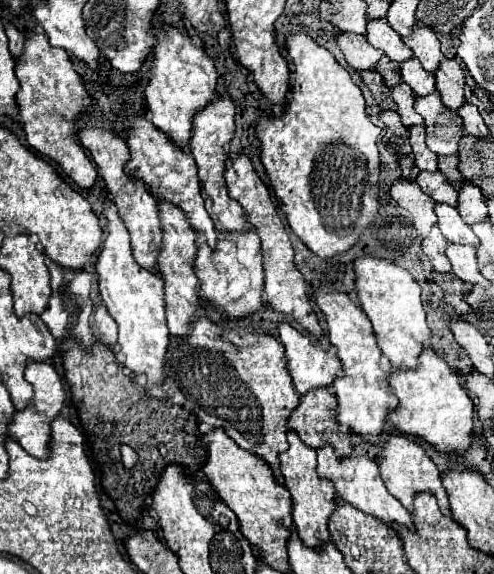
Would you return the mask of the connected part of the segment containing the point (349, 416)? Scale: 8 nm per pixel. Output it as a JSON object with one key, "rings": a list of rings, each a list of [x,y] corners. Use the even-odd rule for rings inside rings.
{"rings":[[[320,287],[316,291],[316,303],[326,317],[330,343],[336,347],[336,355],[344,369],[344,377],[336,379],[334,383],[338,399],[338,421],[348,425],[350,431],[360,435],[364,441],[378,445],[388,415],[398,407],[398,399],[392,393],[386,373],[380,369],[382,353],[376,345],[372,325],[368,323],[368,317],[362,313],[362,309],[356,307],[346,293]]]}

